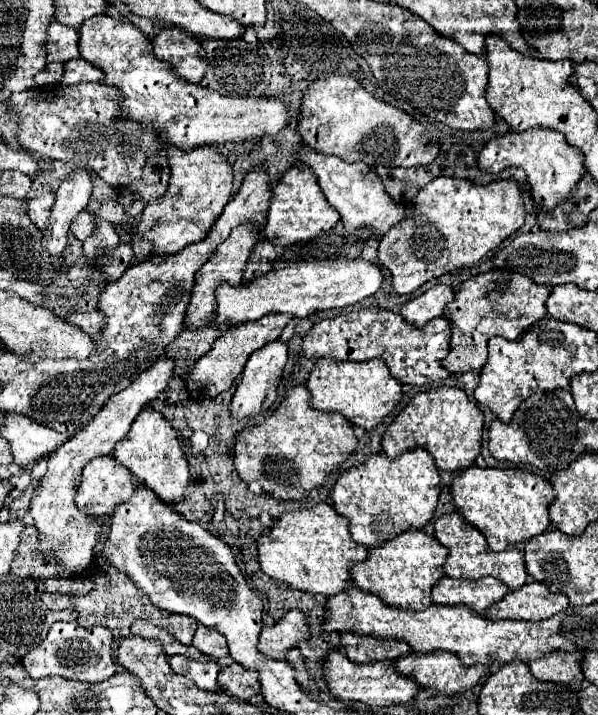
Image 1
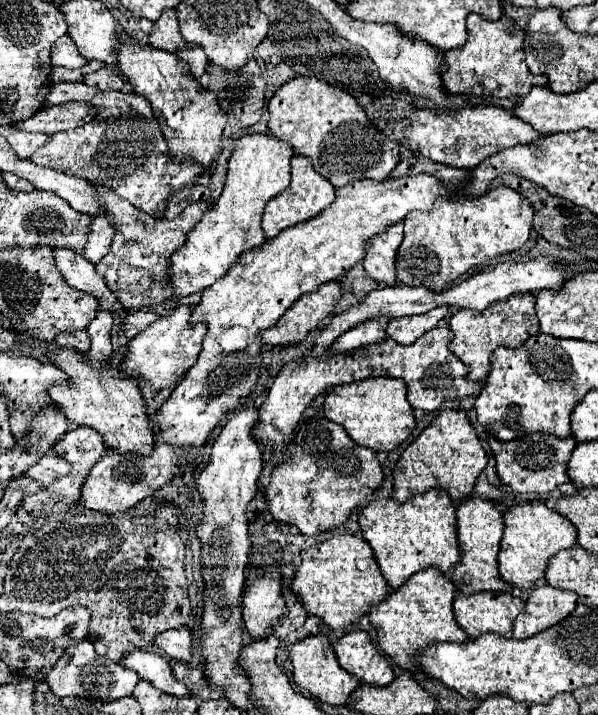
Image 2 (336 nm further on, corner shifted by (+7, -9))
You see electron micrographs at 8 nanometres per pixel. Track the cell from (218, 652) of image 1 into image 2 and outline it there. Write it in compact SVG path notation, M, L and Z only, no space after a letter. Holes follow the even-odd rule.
M181 626L173 630L165 630L155 636L155 644L171 658L189 662L191 660L191 630Z

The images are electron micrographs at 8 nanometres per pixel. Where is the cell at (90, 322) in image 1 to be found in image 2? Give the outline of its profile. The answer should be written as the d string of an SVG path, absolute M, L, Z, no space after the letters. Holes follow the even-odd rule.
M133 310L129 312L125 318L123 318L123 332L125 336L131 340L135 338L141 330L145 330L149 324L153 324L155 320L159 320L159 314L157 312L151 312L151 310Z

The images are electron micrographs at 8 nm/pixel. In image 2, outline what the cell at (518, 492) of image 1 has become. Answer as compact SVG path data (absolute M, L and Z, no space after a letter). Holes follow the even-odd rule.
M545 502L515 504L505 516L505 534L499 552L499 572L509 584L521 590L529 590L539 578L545 576L549 558L559 550L577 544L577 528L565 520L559 512L549 508Z

